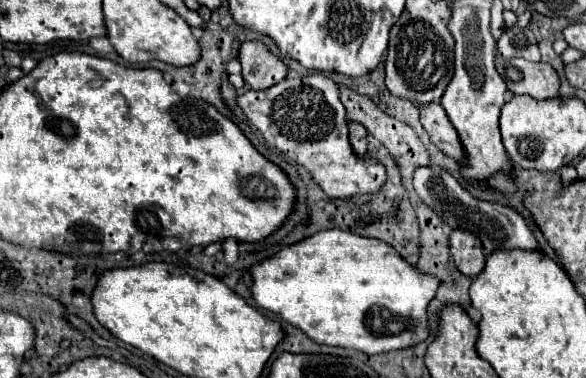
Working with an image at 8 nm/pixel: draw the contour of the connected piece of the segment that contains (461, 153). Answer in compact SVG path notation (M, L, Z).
M430 103L430 105L422 105L420 107L420 121L424 125L424 129L428 131L432 143L448 157L452 157L458 163L464 163L466 151L460 143L460 137L454 129L454 125L450 125L450 119L446 117L446 111L440 103Z

